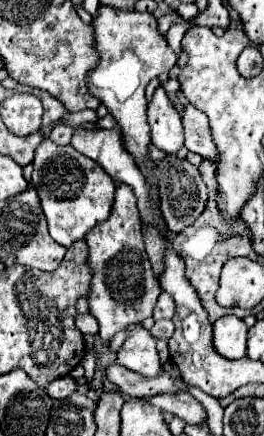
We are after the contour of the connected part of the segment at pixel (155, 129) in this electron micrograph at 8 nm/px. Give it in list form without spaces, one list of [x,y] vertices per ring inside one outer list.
[[[156,87],[154,97],[148,105],[148,123],[152,127],[152,143],[164,153],[176,153],[184,145],[180,113],[170,103],[162,87]]]

